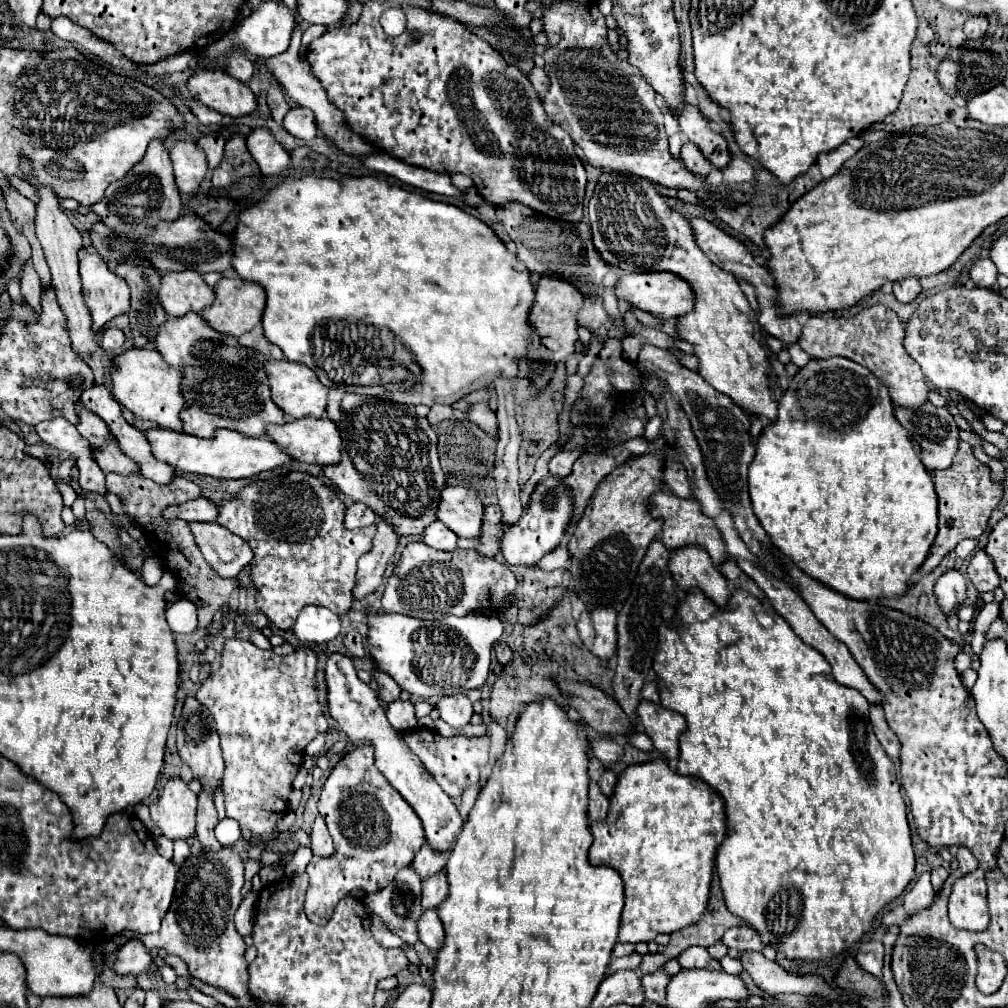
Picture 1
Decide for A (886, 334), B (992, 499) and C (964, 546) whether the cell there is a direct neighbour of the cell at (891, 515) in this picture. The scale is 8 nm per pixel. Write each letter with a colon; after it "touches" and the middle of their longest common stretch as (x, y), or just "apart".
A: touches (863, 366)
B: touches (937, 519)
C: apart

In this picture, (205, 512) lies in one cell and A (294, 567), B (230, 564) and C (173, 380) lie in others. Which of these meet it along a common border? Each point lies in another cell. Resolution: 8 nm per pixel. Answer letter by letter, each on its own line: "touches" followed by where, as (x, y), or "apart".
A: touches (217, 511)
B: touches (201, 521)
C: apart

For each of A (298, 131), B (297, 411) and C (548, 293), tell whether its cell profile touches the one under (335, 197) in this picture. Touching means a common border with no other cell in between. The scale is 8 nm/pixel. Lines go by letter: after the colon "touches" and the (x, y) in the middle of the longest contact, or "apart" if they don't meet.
A: apart
B: touches (309, 368)
C: touches (529, 321)

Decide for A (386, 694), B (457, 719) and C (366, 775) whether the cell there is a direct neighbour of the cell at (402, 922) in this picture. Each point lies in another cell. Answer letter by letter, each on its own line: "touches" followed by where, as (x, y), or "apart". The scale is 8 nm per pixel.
A: apart
B: apart
C: touches (388, 882)

